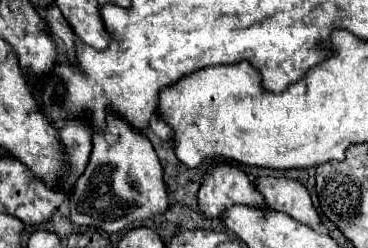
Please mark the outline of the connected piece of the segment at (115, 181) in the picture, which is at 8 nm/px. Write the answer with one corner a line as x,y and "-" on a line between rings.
108,112
106,116
106,128
94,134
92,138
94,148
90,162
84,170
84,174
76,180
74,192
70,196
70,220
78,226
94,226
102,228
106,232
118,232
128,228
136,220
146,220
158,212
164,212
168,208
168,198
164,190
164,180
162,180
162,166
160,160
150,144
150,140
138,132
136,128
130,126
128,120
118,116
116,112

